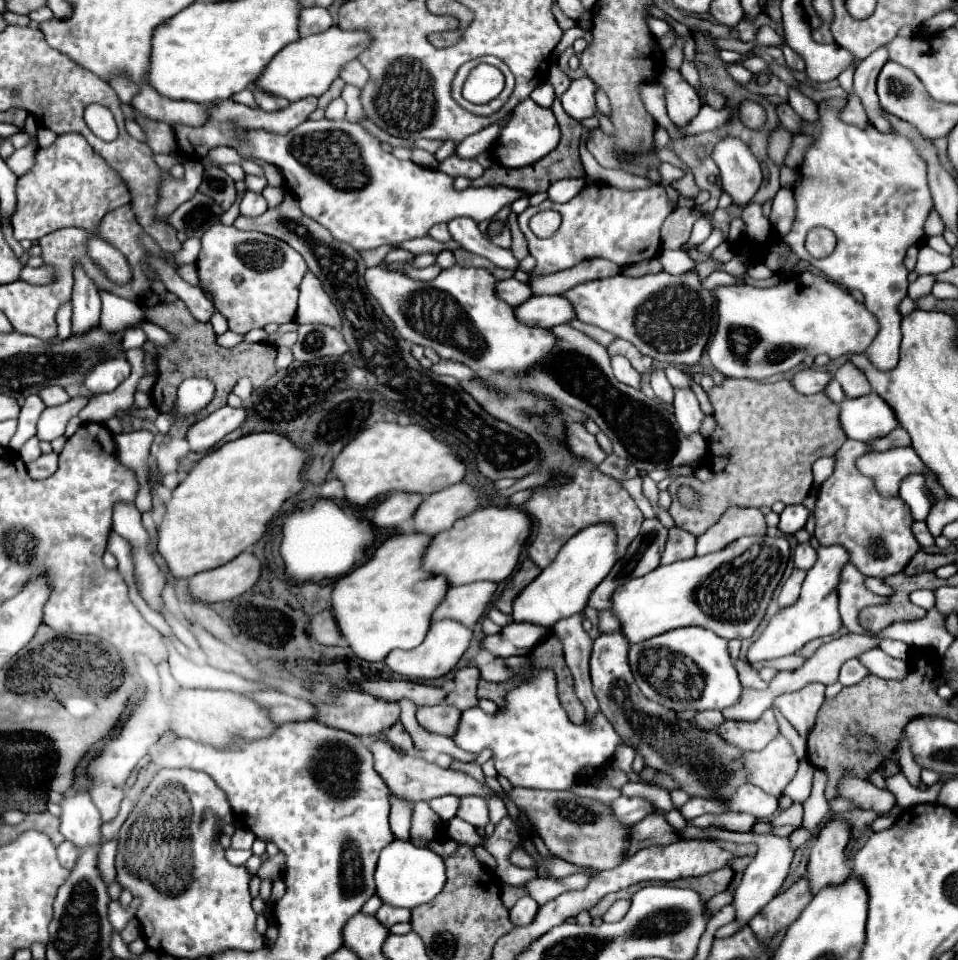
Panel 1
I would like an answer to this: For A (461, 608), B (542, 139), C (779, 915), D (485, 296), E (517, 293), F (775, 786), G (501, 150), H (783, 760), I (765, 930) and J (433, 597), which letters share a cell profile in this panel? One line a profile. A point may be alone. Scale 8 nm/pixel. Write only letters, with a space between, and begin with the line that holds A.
A
B G
C I
D
E
F H
J

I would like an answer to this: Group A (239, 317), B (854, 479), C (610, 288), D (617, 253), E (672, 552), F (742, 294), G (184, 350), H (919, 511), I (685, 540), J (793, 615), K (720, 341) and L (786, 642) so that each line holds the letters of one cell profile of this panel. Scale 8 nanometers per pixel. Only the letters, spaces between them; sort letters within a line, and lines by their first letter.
A
B
C
D
E I
F K
G
H
J L

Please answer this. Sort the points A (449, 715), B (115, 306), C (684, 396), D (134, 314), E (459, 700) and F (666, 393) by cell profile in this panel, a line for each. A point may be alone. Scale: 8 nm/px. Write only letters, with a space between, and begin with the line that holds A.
A
B D
C
E
F

